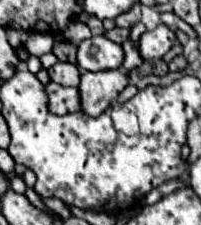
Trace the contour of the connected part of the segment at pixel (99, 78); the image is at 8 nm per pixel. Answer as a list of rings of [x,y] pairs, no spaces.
[[[82,71],[80,75],[80,111],[90,117],[98,117],[110,103],[118,97],[118,93],[128,85],[128,77],[124,71]]]

